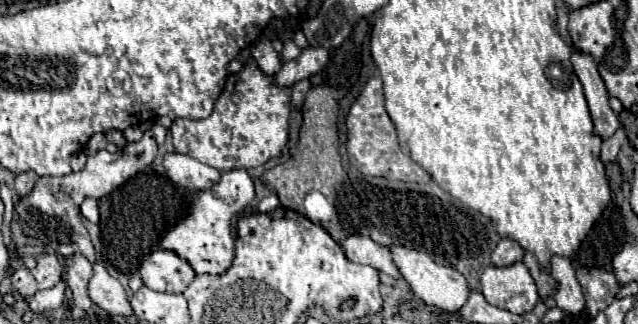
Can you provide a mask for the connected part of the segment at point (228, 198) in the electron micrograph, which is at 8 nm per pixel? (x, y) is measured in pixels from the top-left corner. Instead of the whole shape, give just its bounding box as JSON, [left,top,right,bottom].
[159,170,255,274]

